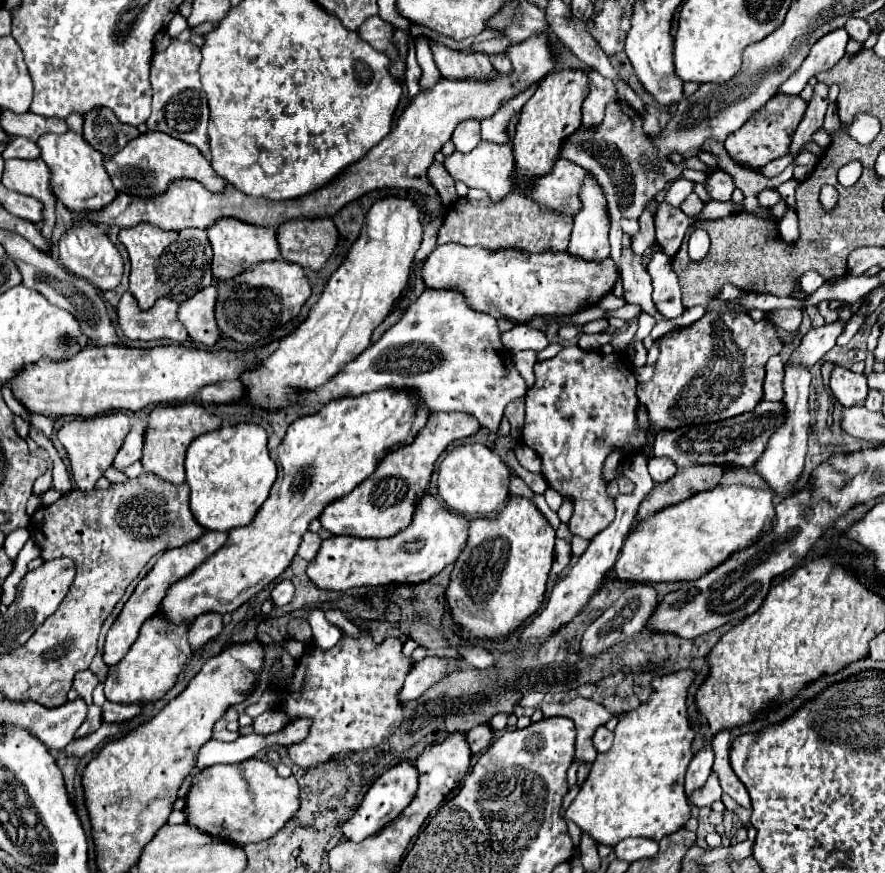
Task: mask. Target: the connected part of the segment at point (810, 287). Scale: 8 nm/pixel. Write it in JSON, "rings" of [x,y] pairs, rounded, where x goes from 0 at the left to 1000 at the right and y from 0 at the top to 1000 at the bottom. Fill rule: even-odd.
{"rings":[[[913,310],[911,315],[906,315],[904,324],[906,324],[906,331],[908,331],[911,336],[920,336],[920,333],[931,324],[931,320],[929,320],[922,310]]]}

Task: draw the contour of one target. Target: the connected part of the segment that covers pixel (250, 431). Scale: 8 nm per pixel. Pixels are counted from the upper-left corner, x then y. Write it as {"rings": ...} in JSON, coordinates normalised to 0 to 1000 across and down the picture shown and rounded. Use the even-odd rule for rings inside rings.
{"rings":[[[271,485],[264,489],[249,489],[242,496],[231,496],[228,501],[219,503],[210,519],[210,553],[215,556],[215,585],[219,595],[231,606],[242,608],[260,608],[264,604],[280,601],[292,581],[303,572],[305,558],[312,549],[312,530],[305,526],[301,512],[301,494],[292,487]]]}

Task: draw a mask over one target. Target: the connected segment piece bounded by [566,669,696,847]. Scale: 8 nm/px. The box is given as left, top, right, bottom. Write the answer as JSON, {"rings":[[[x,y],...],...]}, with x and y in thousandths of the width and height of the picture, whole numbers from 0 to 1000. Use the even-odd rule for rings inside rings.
{"rings":[[[773,766],[737,778],[737,794],[732,803],[698,821],[698,830],[694,835],[694,851],[689,860],[673,867],[664,892],[660,895],[651,915],[644,920],[640,929],[640,936],[646,938],[660,954],[664,954],[676,966],[694,970],[707,959],[734,959],[739,963],[746,963],[750,956],[757,956],[777,943],[780,924],[773,908],[773,888],[775,879],[780,876],[780,869],[784,867],[782,849],[786,842],[777,826],[775,798],[784,775],[784,769]]]}

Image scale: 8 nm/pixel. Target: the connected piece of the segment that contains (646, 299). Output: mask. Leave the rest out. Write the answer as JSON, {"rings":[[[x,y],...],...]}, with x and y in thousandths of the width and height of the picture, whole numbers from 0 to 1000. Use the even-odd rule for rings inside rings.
{"rings":[[[705,283],[701,306],[703,306],[703,329],[707,347],[723,349],[728,359],[734,359],[741,363],[741,368],[748,368],[750,363],[741,356],[739,345],[734,340],[737,324],[732,310],[725,306],[725,294],[716,292],[714,283]]]}

